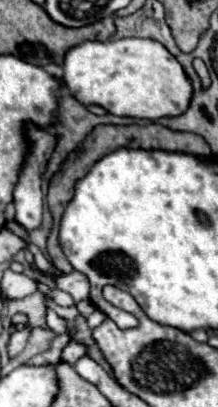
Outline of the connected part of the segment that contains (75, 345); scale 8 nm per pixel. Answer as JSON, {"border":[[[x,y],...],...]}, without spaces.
{"border":[[[70,340],[64,350],[62,350],[62,356],[60,356],[60,362],[66,362],[70,366],[74,366],[80,358],[88,356],[86,352],[86,344],[84,342],[78,342],[78,340]]]}

